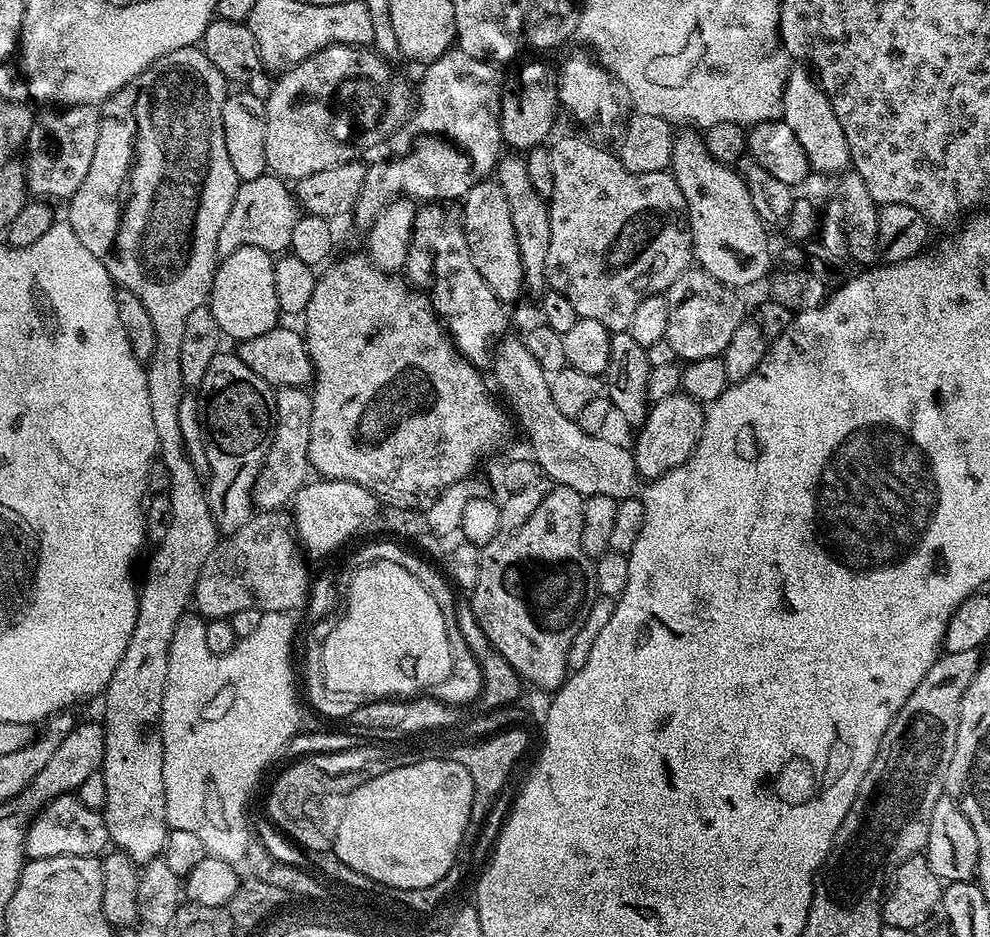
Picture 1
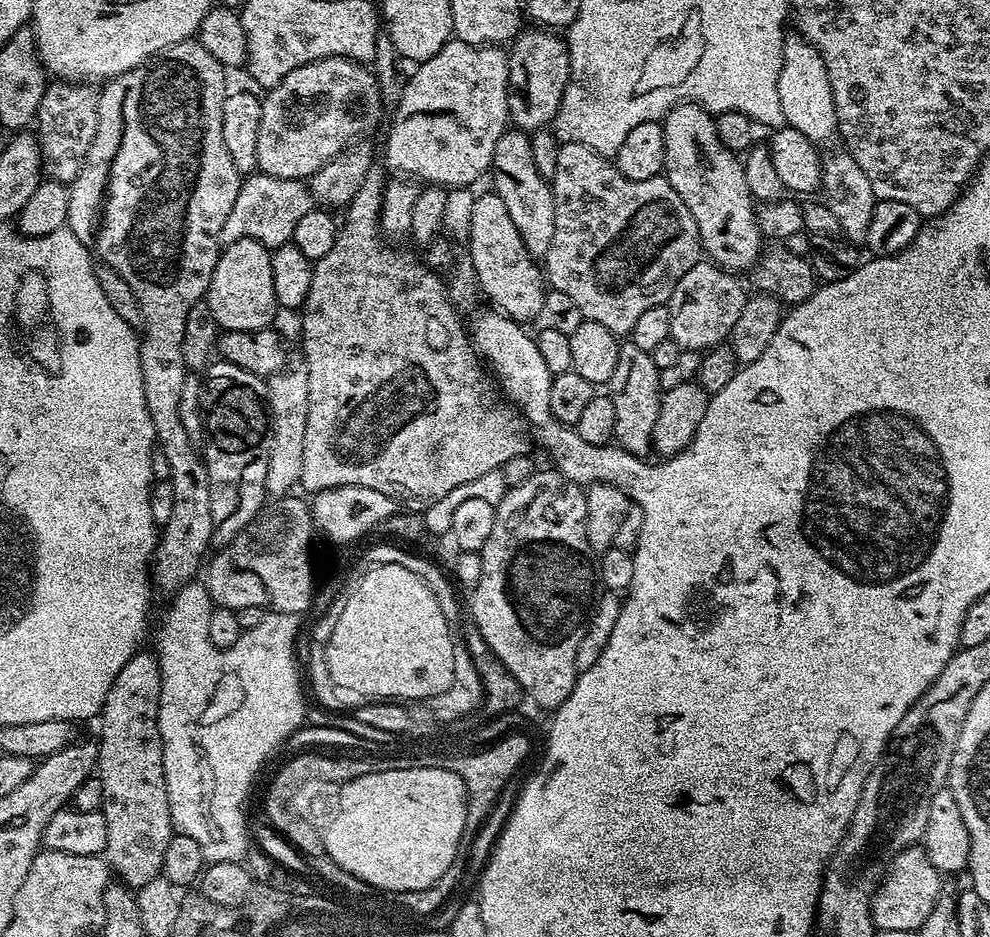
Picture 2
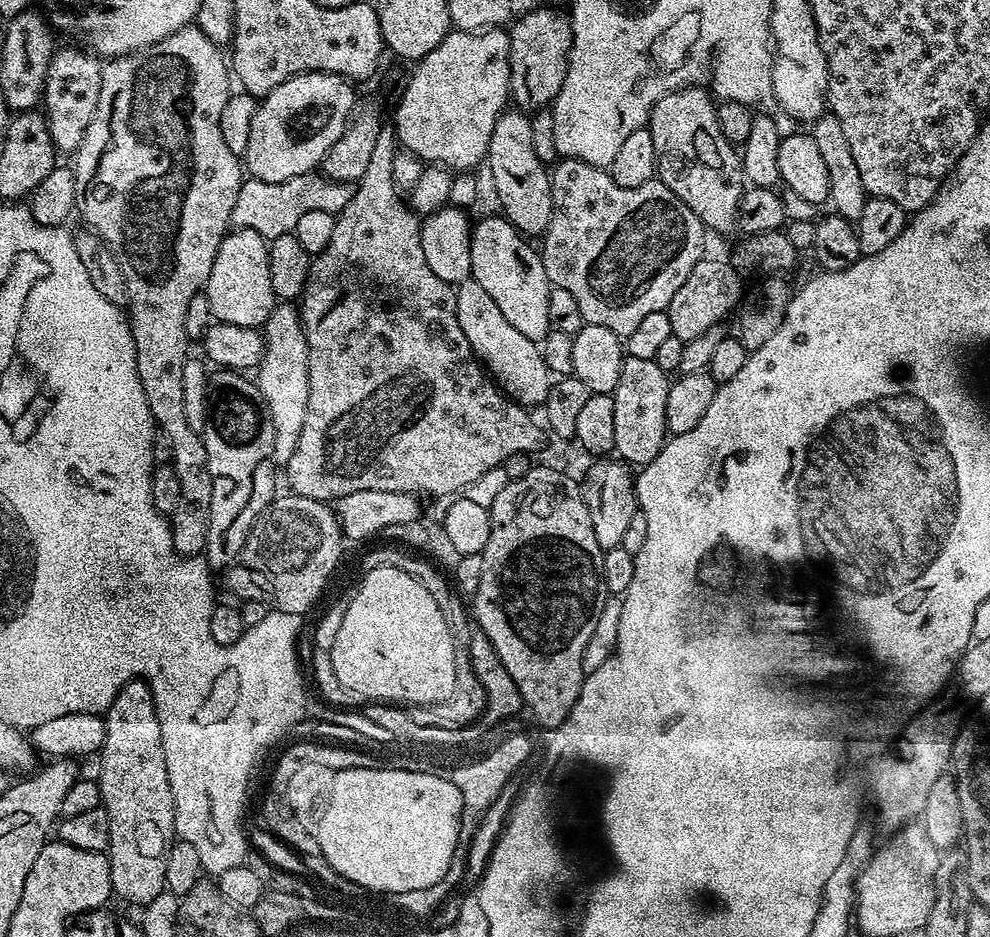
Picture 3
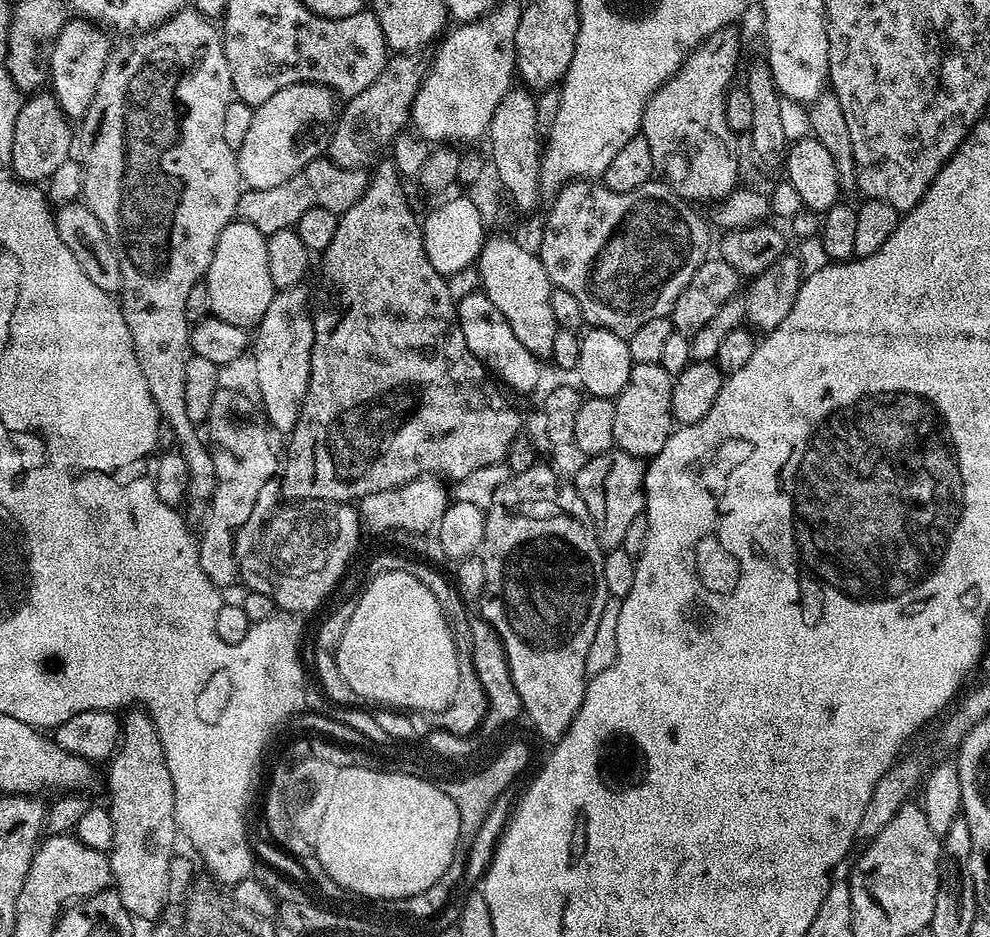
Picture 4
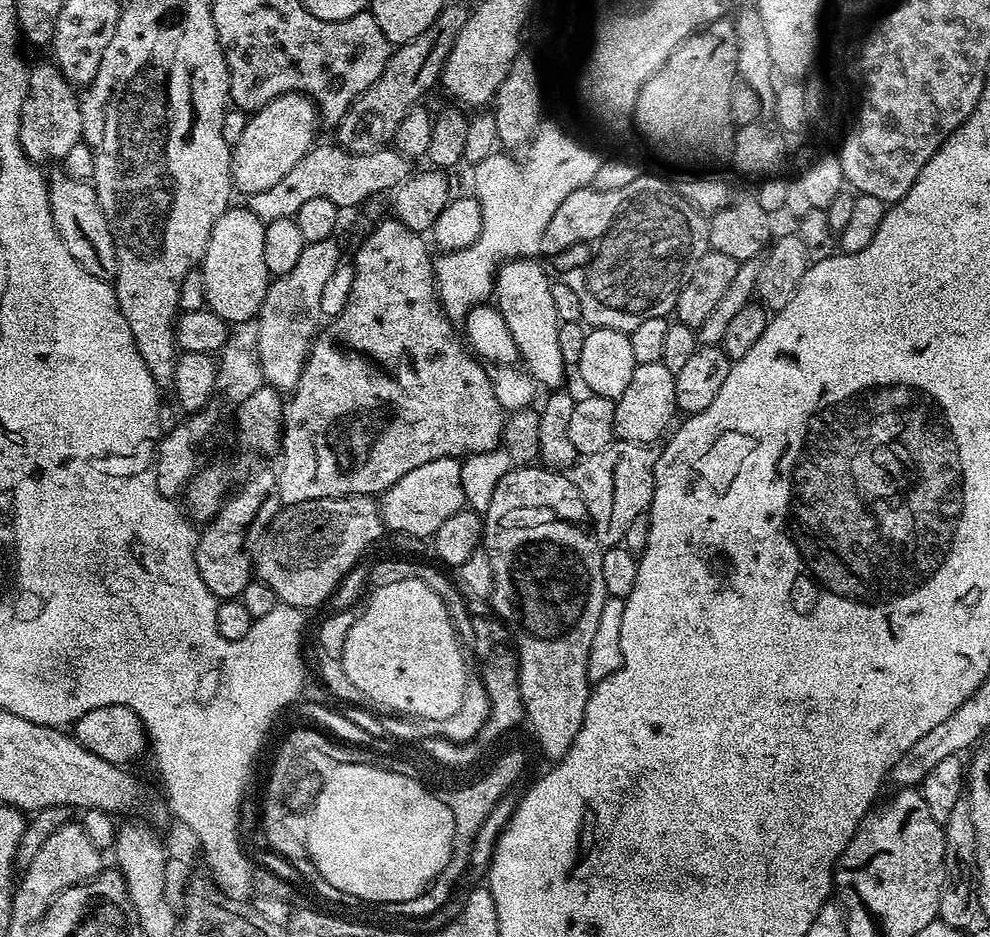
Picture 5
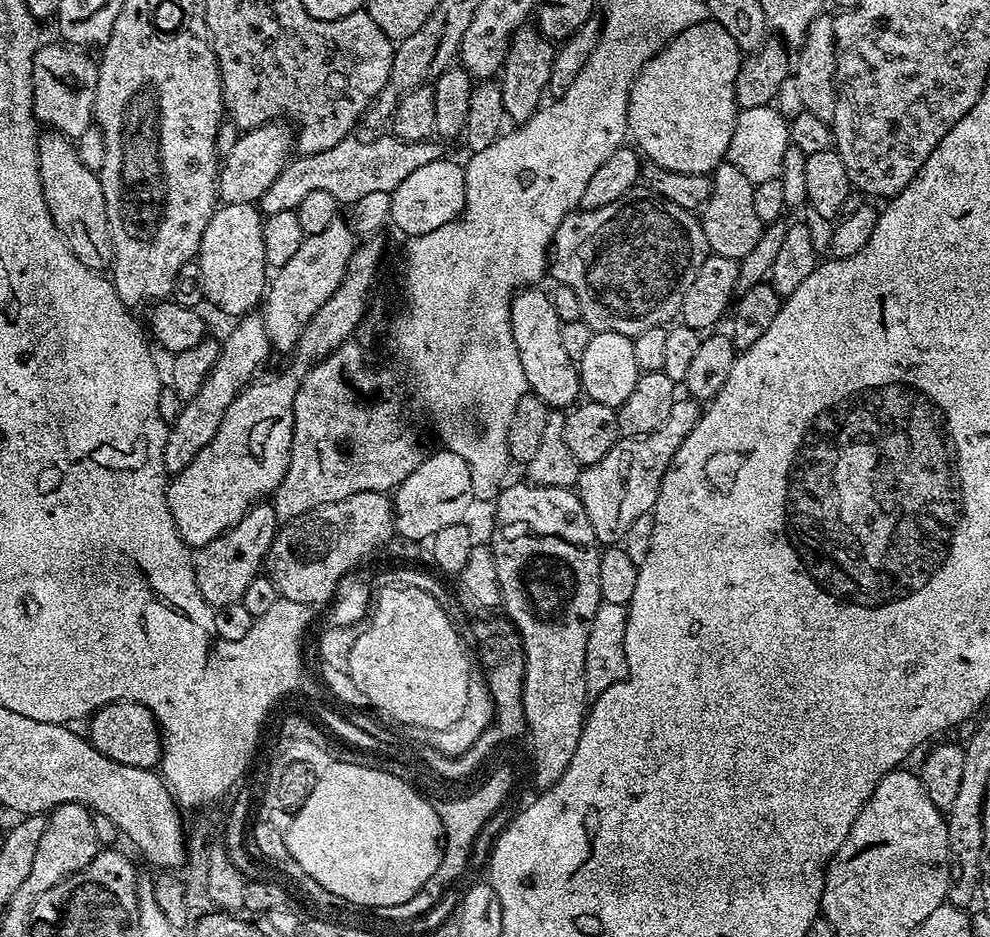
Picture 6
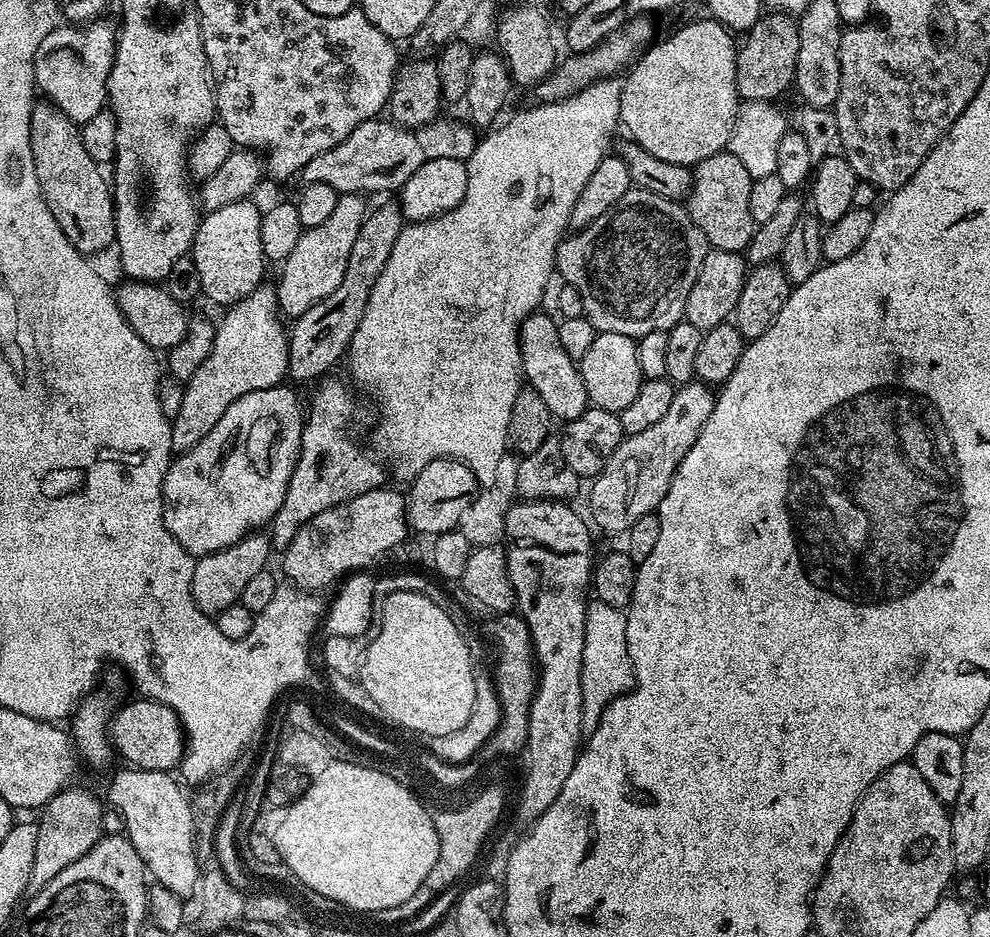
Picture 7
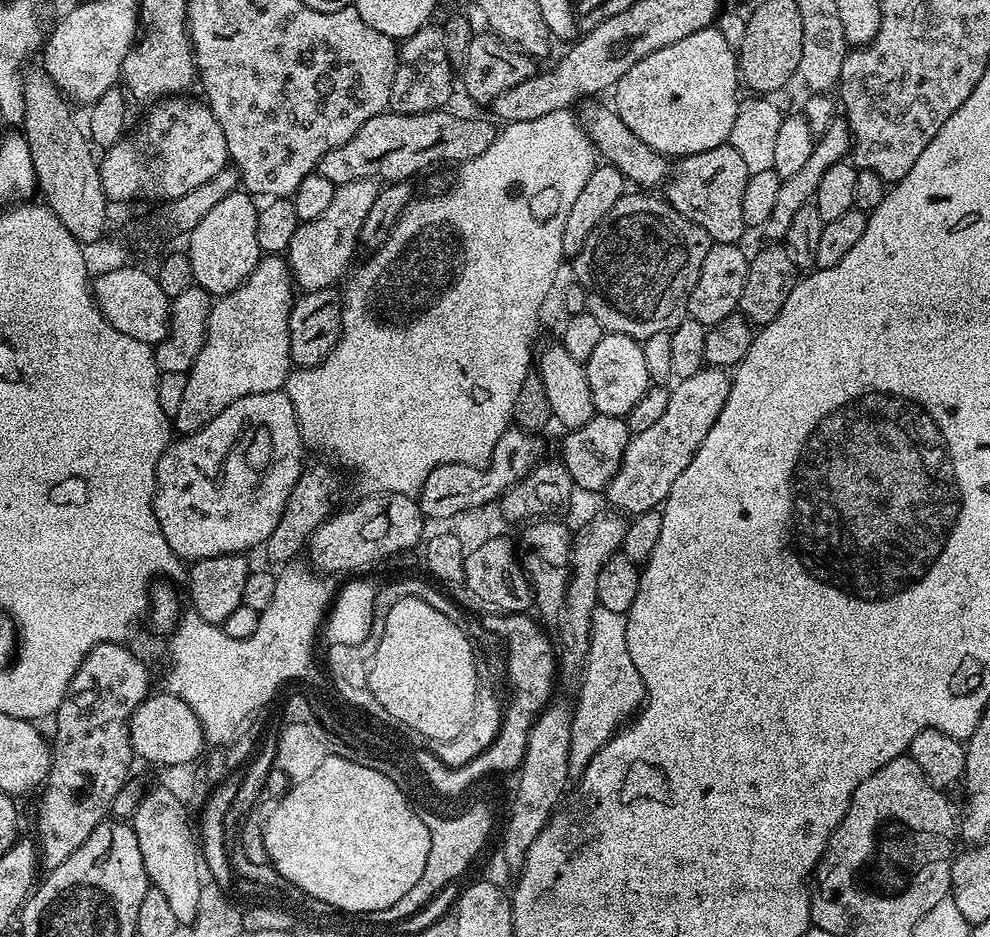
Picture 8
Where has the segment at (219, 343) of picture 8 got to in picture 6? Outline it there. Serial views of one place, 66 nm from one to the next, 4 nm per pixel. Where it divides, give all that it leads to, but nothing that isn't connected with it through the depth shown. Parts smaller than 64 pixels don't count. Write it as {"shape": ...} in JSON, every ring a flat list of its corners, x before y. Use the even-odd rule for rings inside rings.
{"shape":[[245,314,239,317,237,324,240,325,228,337,223,337,220,357,214,370,210,370,206,382,202,382,202,390,198,390,198,394,185,403,178,418,168,429,164,451,165,473,178,473,194,462,194,454,198,454,198,450,206,446,214,434,218,434,218,426,230,402,234,402,236,395,245,386,253,383,255,376,252,375,267,362,268,355,273,355,274,349,266,334,263,315]]}

